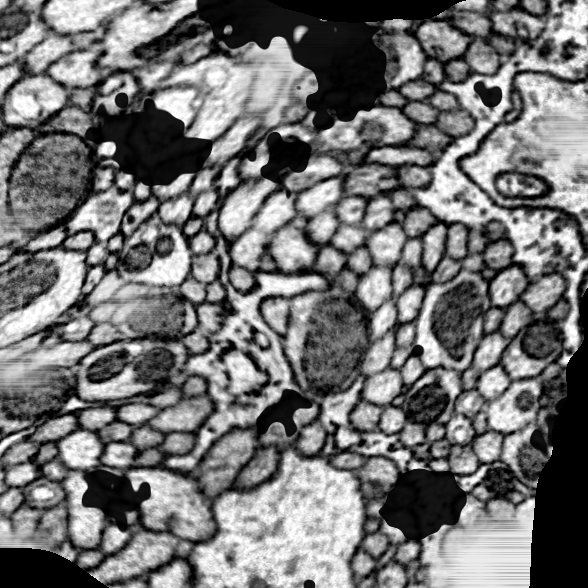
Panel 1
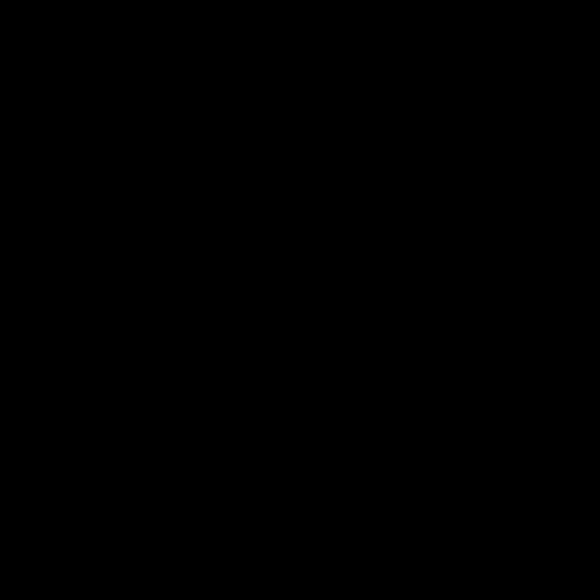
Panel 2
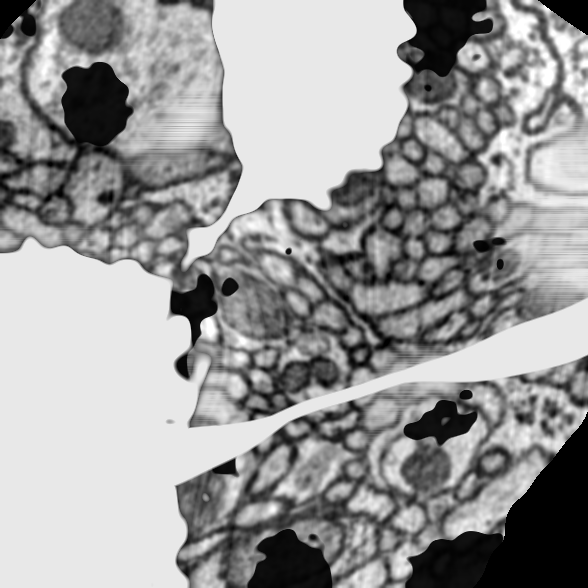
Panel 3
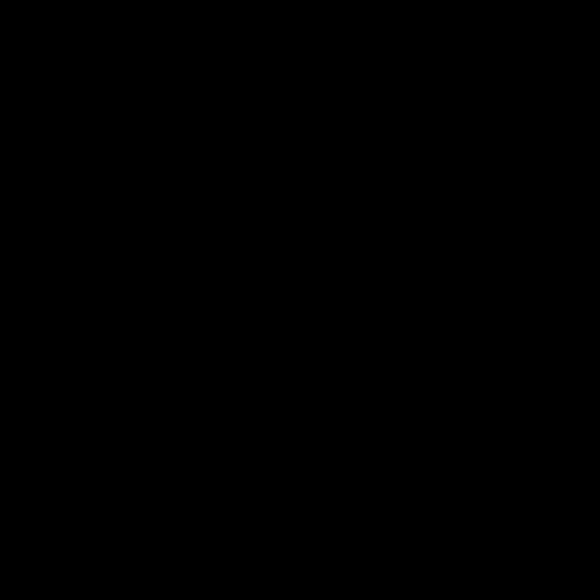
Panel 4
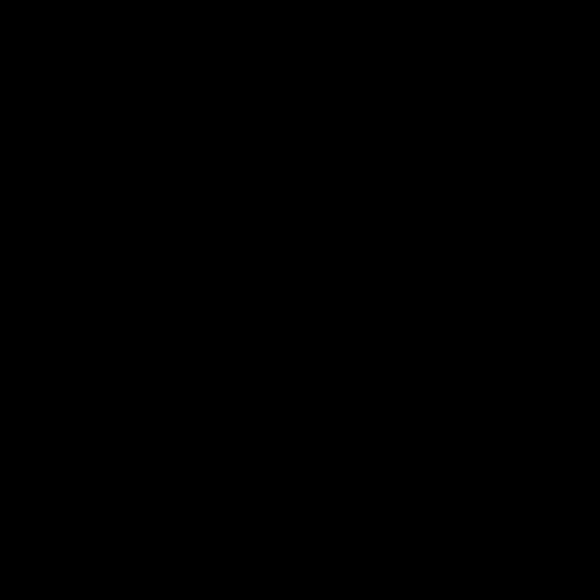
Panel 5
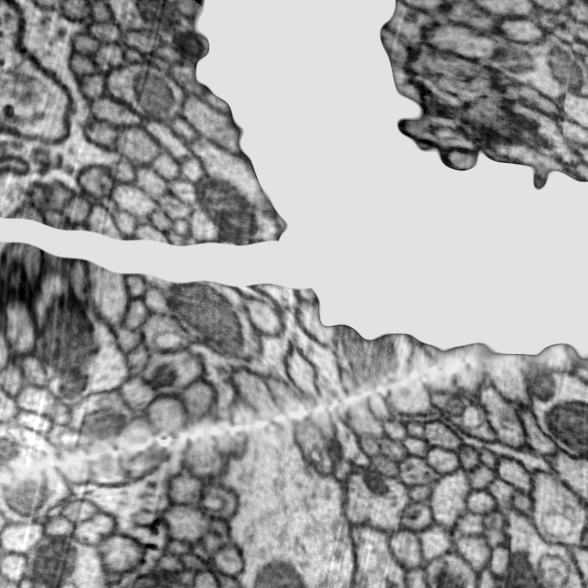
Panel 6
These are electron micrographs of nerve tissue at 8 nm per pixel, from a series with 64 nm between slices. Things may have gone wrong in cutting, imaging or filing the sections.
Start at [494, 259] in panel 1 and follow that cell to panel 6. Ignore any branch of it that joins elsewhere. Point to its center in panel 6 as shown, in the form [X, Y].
[31, 257]

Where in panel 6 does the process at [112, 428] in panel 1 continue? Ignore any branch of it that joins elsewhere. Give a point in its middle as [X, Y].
[418, 447]

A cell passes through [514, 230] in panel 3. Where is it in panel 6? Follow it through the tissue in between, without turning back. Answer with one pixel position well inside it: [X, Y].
[108, 109]

